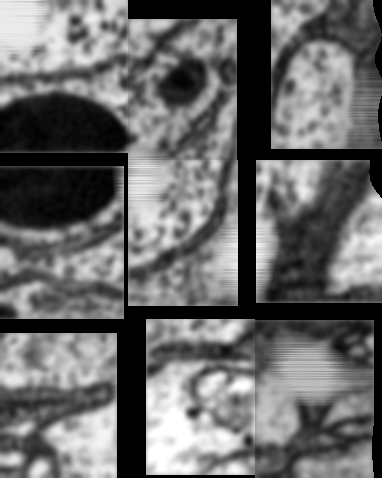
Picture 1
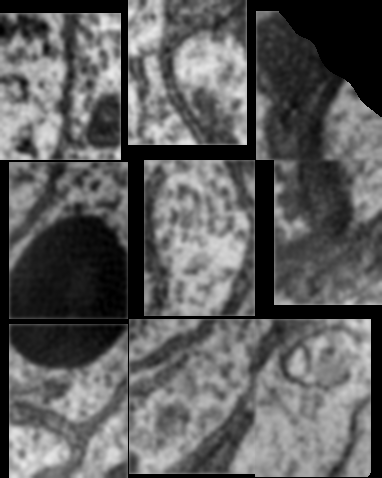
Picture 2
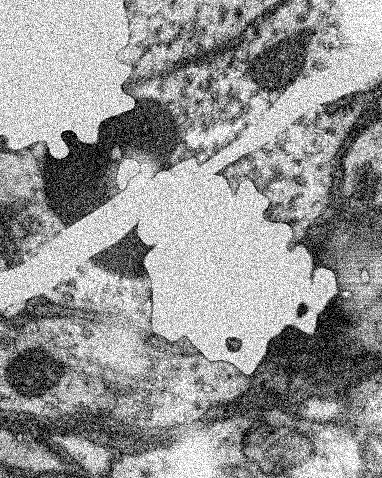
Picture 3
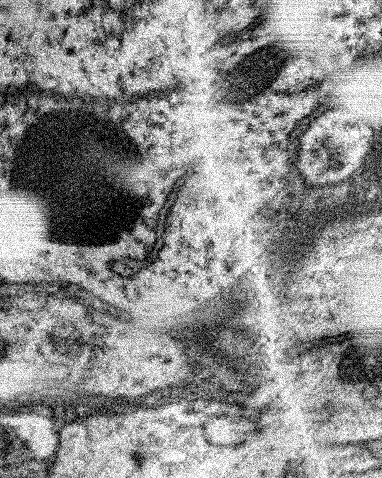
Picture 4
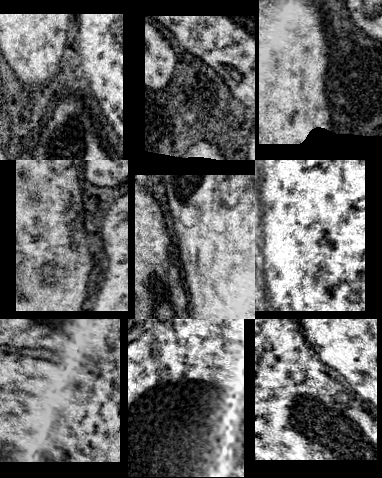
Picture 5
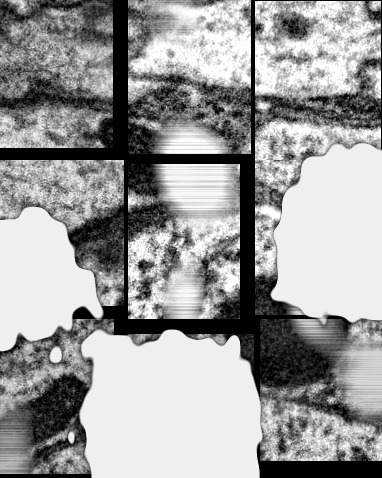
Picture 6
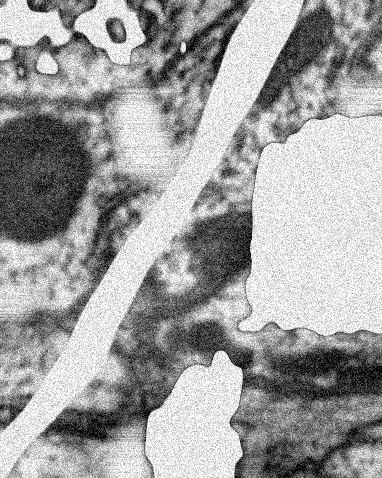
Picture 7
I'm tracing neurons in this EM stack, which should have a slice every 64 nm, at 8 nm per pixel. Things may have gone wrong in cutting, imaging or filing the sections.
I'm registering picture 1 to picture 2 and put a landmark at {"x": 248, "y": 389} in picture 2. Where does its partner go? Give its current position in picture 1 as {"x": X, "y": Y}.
{"x": 109, "y": 386}

